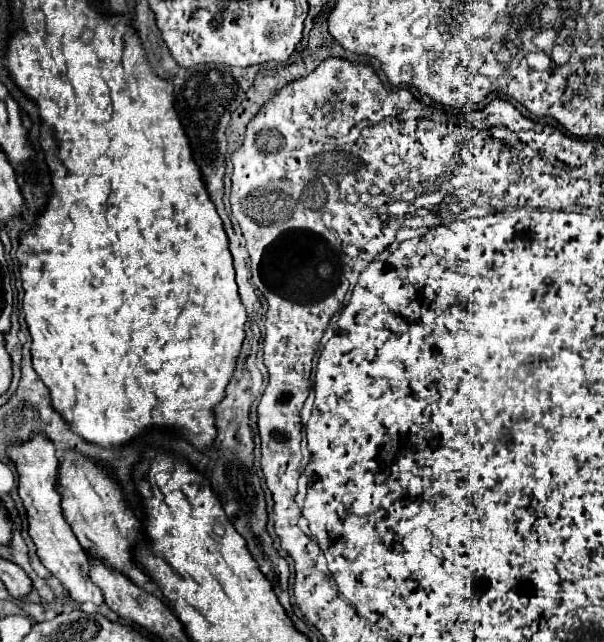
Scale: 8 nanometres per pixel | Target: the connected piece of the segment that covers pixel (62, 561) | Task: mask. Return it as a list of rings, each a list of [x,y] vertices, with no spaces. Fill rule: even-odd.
[[[32,435],[32,439],[22,441],[22,443],[12,443],[6,445],[6,453],[10,461],[16,465],[18,471],[18,495],[24,503],[26,517],[28,517],[28,533],[36,545],[36,555],[42,561],[42,565],[62,581],[70,597],[78,603],[90,601],[96,607],[104,603],[102,591],[92,583],[88,575],[88,557],[86,551],[80,547],[78,539],[74,537],[72,529],[68,527],[66,519],[62,517],[60,505],[60,493],[56,491],[56,473],[58,473],[58,457],[56,457],[56,447],[48,443],[42,435]]]

